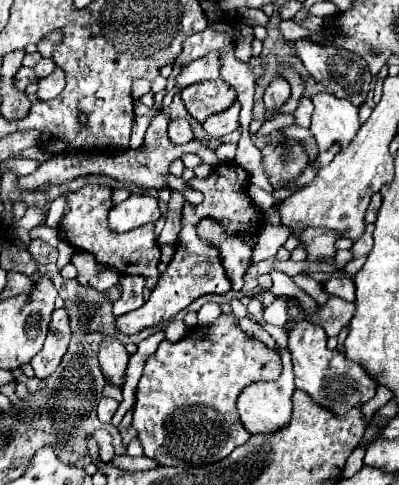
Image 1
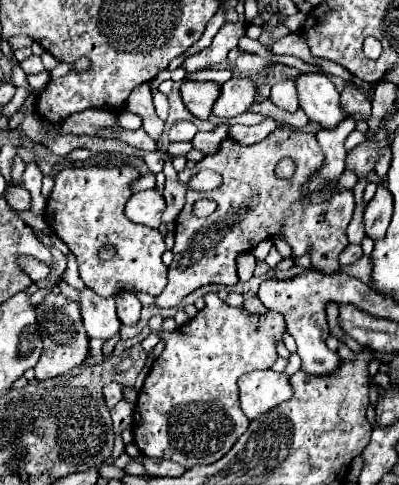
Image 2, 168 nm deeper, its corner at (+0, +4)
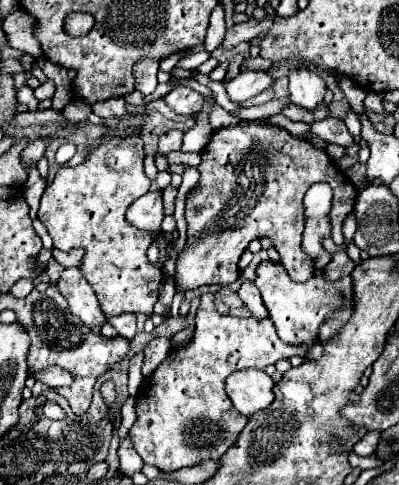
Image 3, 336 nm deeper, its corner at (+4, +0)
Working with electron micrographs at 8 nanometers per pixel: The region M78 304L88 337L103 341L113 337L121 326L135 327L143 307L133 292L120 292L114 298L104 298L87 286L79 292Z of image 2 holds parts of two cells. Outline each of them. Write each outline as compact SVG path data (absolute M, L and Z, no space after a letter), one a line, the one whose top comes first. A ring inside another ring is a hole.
M93 289L79 292L79 307L85 332L89 338L103 341L113 337L122 326L116 312L116 301L113 297L101 297Z
M120 292L114 297L116 301L116 312L122 326L132 328L140 319L142 303L133 292Z

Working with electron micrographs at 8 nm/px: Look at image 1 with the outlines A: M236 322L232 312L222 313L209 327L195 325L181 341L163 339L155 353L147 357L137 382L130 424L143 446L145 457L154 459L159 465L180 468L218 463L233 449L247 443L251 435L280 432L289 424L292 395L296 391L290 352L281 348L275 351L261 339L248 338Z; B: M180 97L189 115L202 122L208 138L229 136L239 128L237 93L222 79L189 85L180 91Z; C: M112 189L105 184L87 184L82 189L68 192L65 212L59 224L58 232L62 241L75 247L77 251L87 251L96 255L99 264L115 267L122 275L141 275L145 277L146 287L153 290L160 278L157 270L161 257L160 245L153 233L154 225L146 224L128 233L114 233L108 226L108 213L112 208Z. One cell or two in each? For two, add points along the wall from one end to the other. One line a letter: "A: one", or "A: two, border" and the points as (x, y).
A: two, border (278, 351), (282, 364), (278, 377), (249, 384), (235, 400), (239, 420), (251, 434)
B: two, border (236, 103), (233, 103), (223, 112), (209, 115), (201, 121)
C: one

